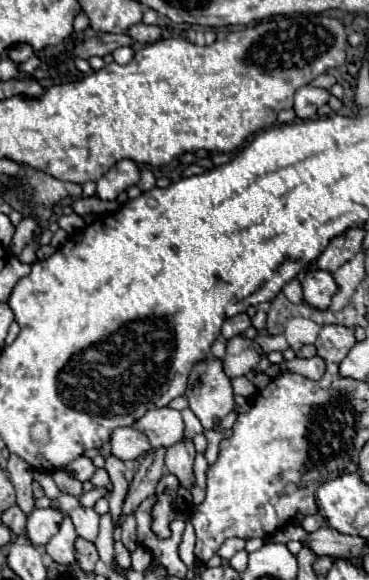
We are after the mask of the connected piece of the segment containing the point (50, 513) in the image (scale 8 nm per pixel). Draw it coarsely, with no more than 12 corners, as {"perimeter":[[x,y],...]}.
{"perimeter":[[56,507],[34,509],[26,531],[34,545],[46,545],[62,523]]}

